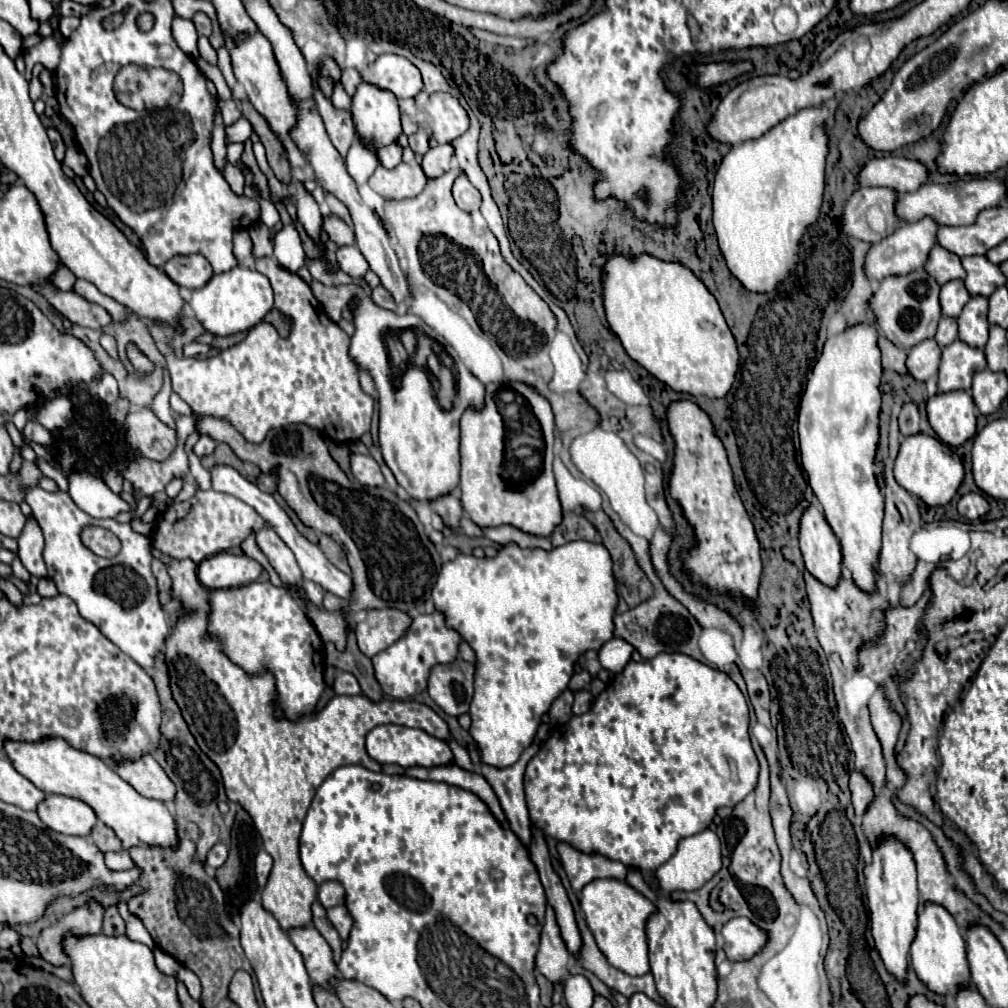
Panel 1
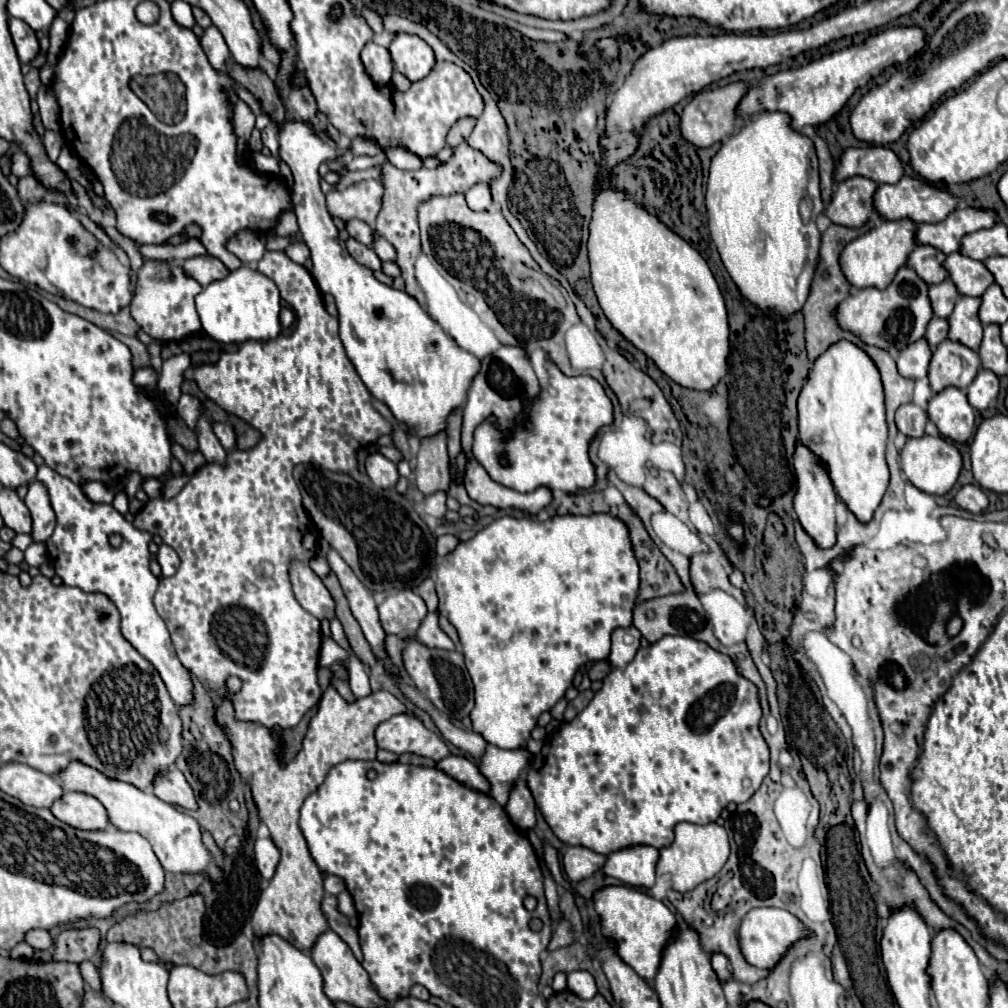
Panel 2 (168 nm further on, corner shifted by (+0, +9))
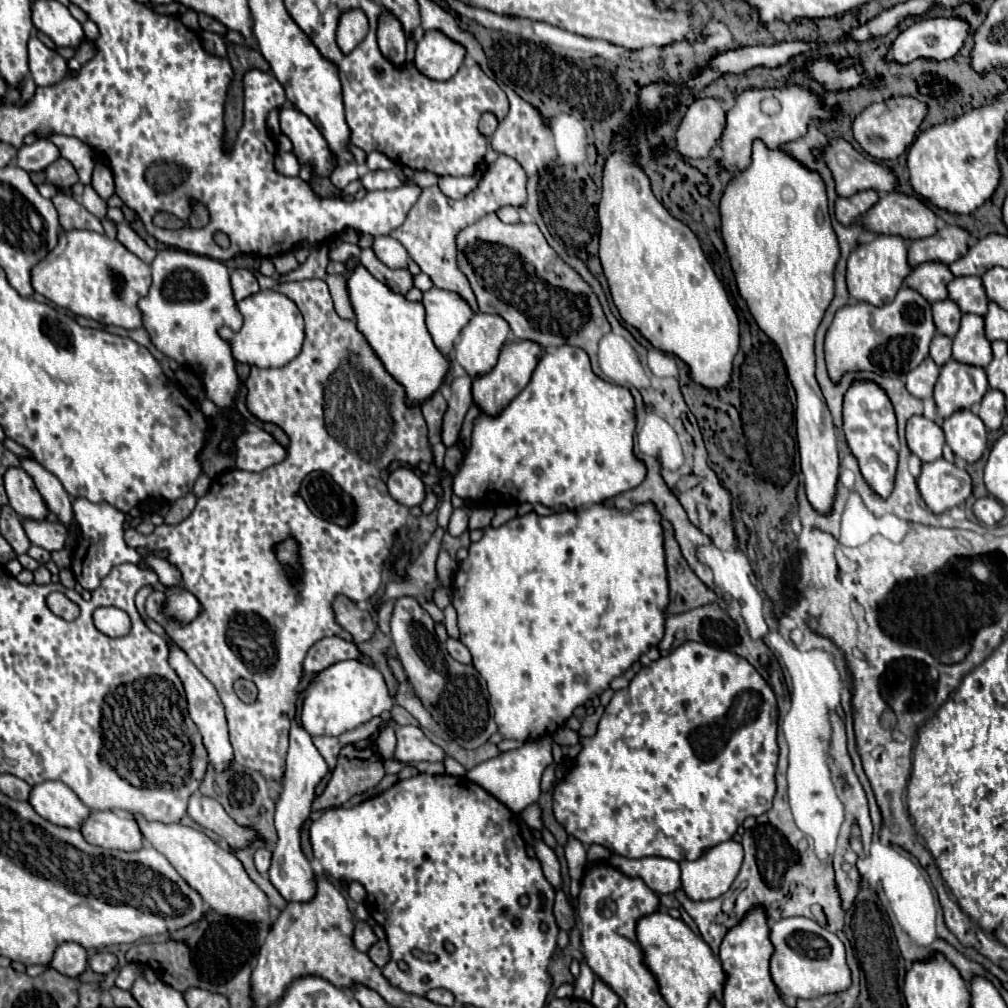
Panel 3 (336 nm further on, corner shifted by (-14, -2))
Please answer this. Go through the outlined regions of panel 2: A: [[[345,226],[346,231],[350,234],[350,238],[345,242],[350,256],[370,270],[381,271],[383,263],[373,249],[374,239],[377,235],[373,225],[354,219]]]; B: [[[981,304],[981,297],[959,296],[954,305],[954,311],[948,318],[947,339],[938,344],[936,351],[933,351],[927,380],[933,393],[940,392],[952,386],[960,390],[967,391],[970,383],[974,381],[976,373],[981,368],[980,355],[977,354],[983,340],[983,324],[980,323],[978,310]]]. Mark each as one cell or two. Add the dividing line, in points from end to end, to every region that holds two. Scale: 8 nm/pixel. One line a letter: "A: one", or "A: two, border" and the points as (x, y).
A: two, border (350, 237), (361, 242), (372, 248)
B: two, border (947, 339), (959, 341), (976, 351)

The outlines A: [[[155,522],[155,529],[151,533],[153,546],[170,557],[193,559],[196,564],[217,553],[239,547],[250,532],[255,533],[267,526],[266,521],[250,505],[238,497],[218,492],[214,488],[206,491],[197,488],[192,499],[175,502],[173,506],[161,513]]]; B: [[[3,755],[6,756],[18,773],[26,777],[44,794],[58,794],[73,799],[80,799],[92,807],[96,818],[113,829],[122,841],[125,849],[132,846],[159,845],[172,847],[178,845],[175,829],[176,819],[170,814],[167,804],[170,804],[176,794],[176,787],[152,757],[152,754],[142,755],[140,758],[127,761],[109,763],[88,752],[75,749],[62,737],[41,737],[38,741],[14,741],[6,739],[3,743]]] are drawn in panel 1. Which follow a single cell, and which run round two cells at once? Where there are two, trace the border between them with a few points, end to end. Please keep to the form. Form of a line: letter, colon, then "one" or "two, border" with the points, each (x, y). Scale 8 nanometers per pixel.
A: one
B: two, border (111, 763), (110, 765), (142, 795), (167, 803)

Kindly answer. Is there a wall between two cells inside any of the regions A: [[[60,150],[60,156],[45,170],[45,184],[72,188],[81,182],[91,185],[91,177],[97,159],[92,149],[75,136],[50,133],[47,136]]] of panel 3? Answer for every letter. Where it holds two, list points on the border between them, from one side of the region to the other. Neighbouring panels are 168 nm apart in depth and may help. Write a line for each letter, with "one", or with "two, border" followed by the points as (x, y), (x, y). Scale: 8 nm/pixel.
A: two, border (61, 156), (71, 164), (79, 181)

